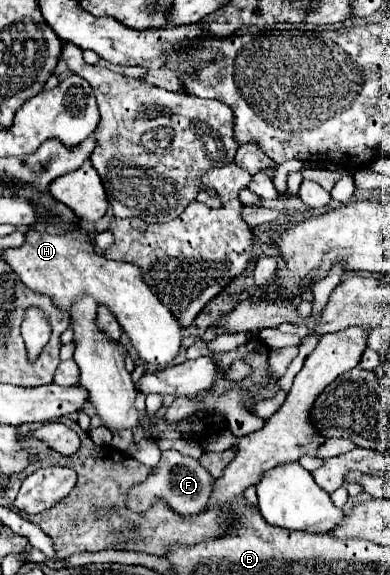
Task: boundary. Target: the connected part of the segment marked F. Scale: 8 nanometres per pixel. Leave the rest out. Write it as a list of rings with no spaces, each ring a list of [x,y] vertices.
[[[165,450],[161,454],[157,470],[143,484],[133,486],[129,490],[127,506],[135,512],[145,512],[153,502],[157,502],[159,498],[165,498],[167,504],[179,514],[199,514],[205,510],[207,498],[211,494],[209,480],[211,480],[211,474],[199,464],[199,460],[183,456],[177,450]]]

